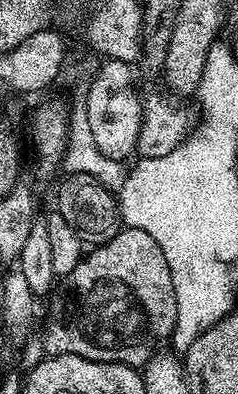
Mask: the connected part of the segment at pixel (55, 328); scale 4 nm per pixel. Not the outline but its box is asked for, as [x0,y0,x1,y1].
[42,226,178,369]

